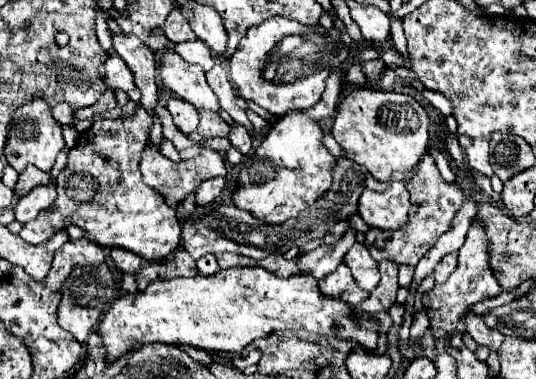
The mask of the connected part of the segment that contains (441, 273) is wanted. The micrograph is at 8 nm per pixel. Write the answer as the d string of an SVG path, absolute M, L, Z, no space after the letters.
M457 252L443 256L441 262L435 266L435 282L443 284L449 278L449 274L455 270L455 266L457 266Z

